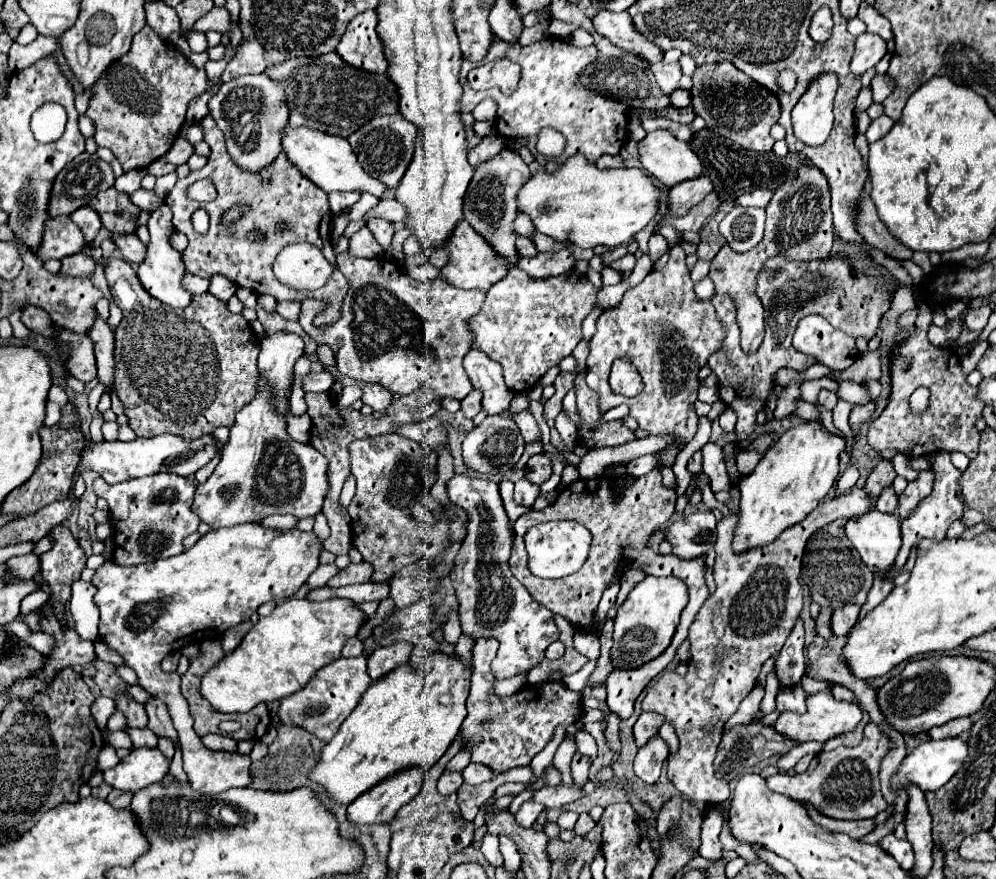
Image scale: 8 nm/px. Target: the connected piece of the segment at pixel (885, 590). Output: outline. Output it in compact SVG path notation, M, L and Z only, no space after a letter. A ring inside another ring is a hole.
M874 575L874 585L868 591L868 601L862 605L859 618L870 613L878 603L882 603L890 595L892 589L894 589L894 585L890 581L884 581L884 575Z

